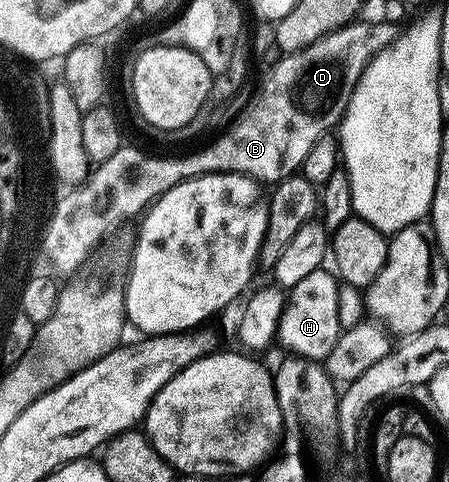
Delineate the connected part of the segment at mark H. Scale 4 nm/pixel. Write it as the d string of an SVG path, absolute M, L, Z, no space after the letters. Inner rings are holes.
M321 269L302 277L298 285L291 288L280 314L278 343L296 357L313 361L323 360L342 330L338 321L338 279L331 270ZM329 271L329 272L328 272Z

